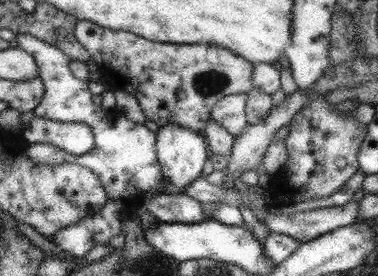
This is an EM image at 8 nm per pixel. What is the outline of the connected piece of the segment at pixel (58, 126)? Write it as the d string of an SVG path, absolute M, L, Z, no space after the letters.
M33 117L22 130L27 147L35 143L51 144L75 156L87 153L94 143L91 130L81 123L58 123Z

